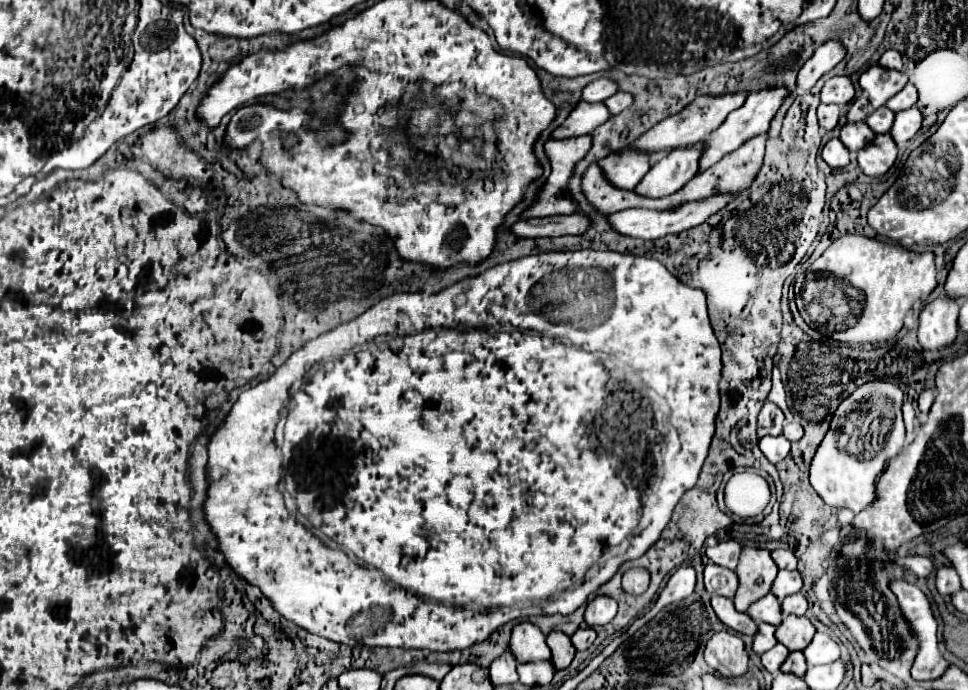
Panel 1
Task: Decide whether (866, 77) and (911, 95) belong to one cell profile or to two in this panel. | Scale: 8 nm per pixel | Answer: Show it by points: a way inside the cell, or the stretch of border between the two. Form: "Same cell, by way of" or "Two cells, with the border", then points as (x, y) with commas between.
Two cells, with the border (886, 106), (888, 99), (891, 99), (892, 97), (894, 97), (894, 95), (896, 95), (896, 93), (899, 93), (909, 82)

